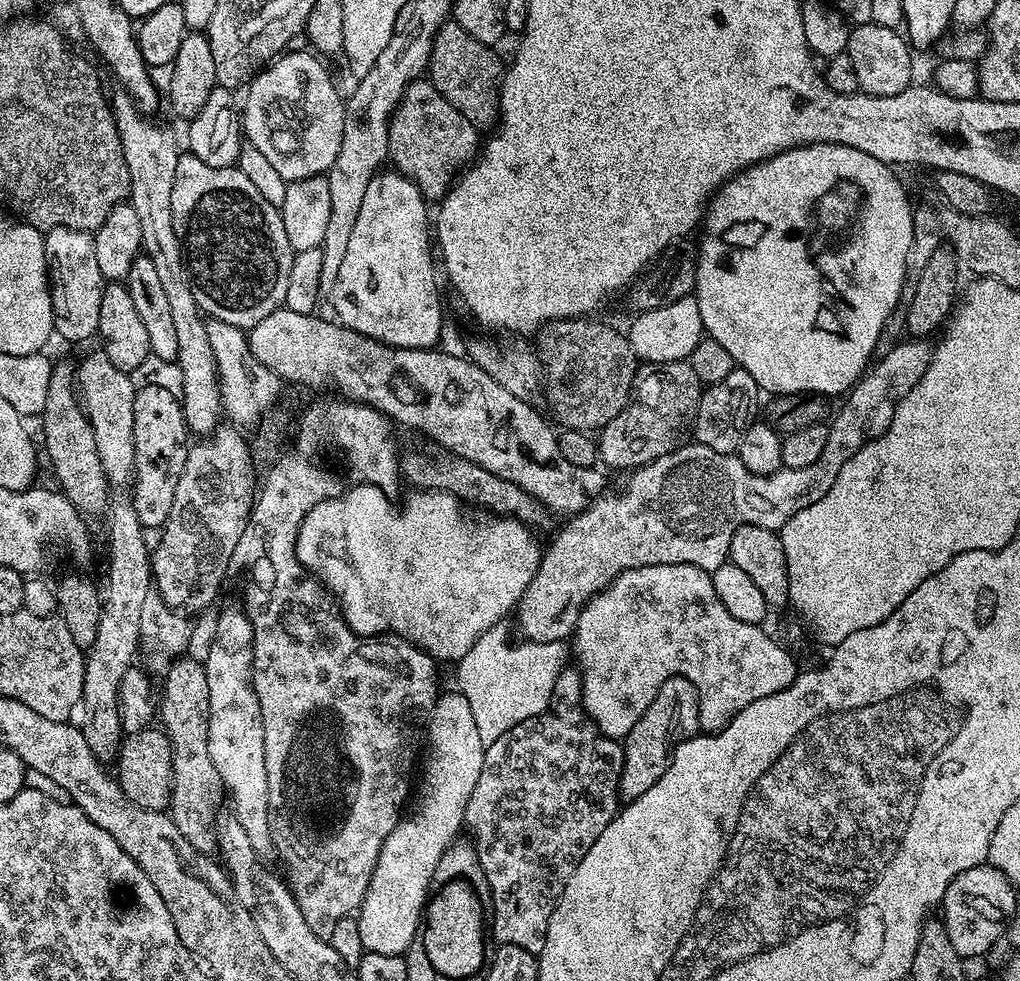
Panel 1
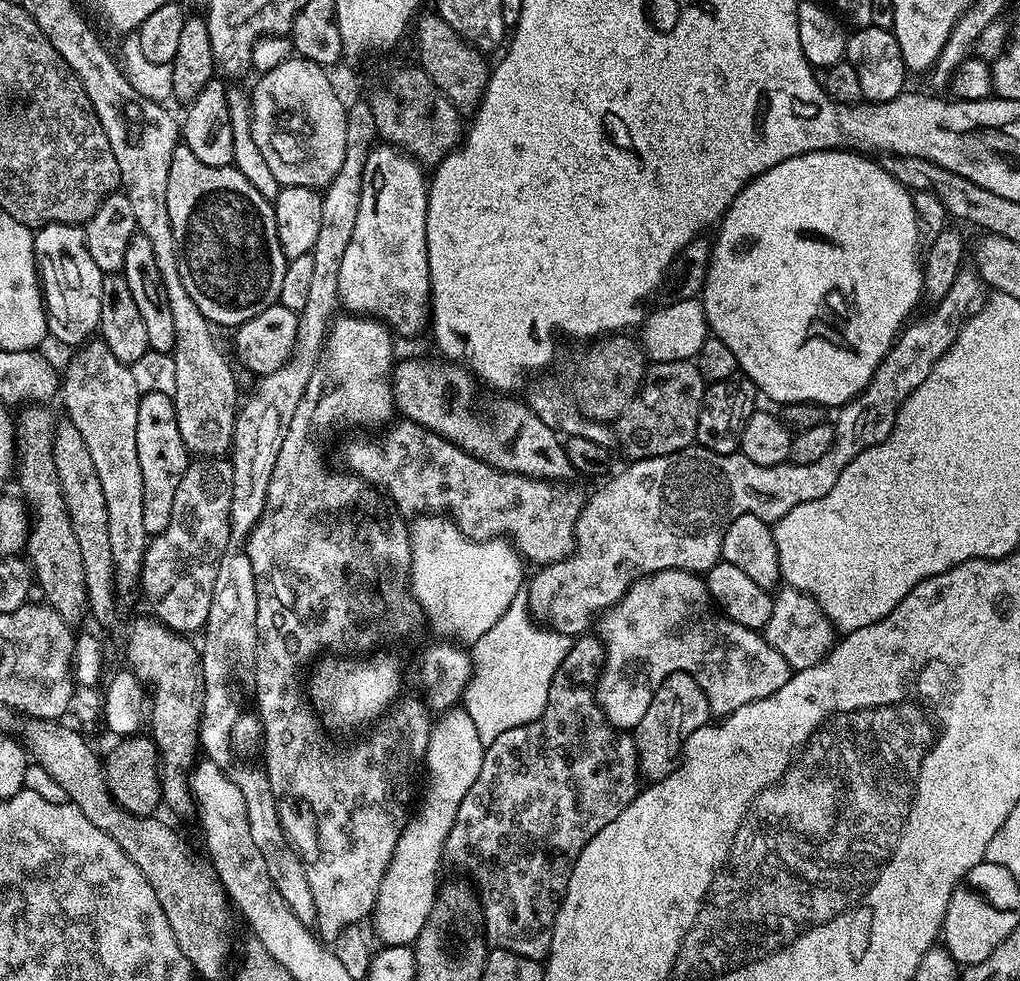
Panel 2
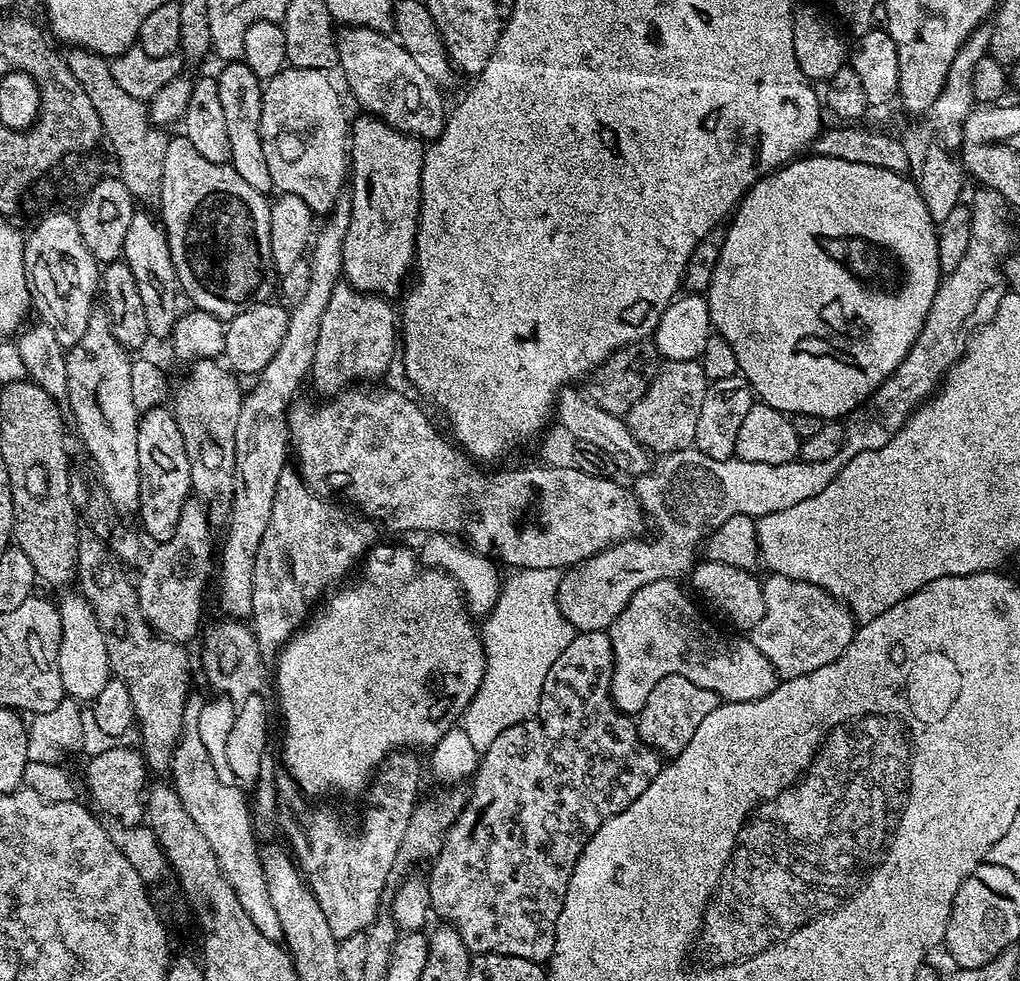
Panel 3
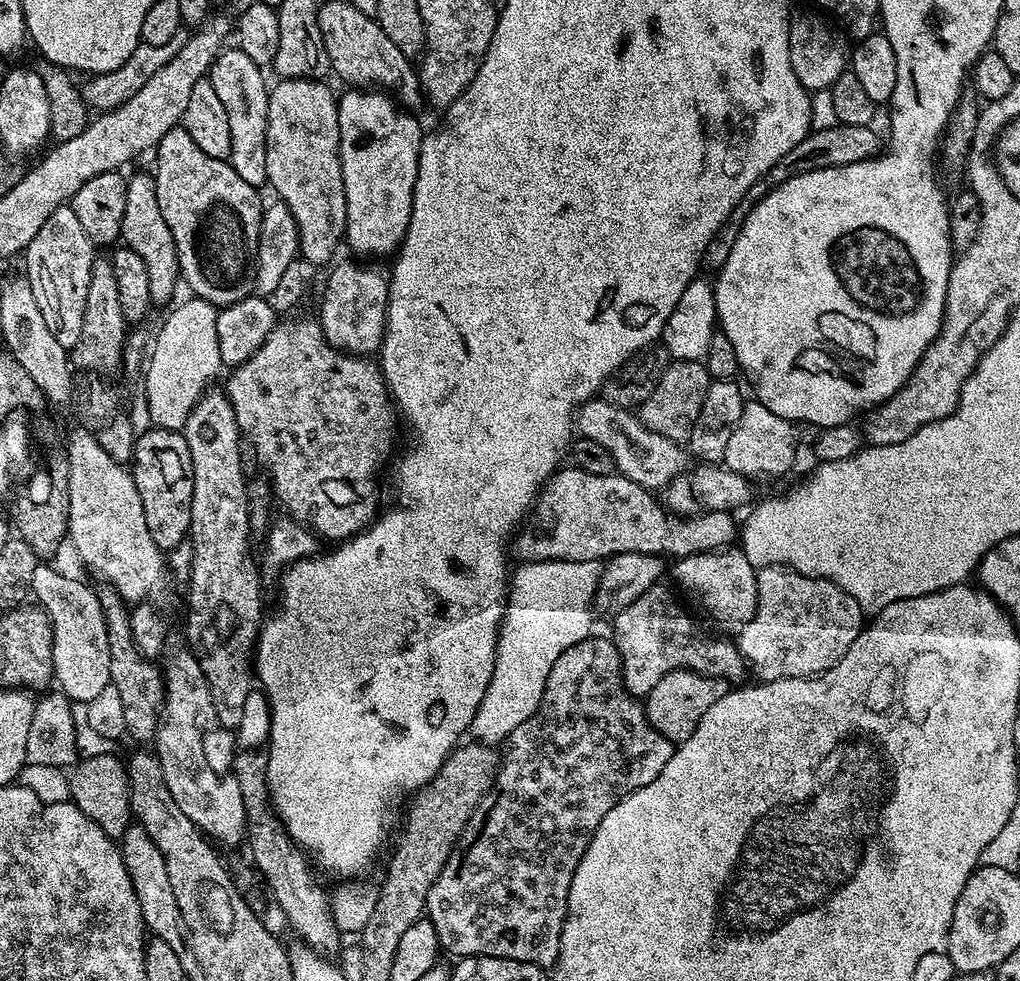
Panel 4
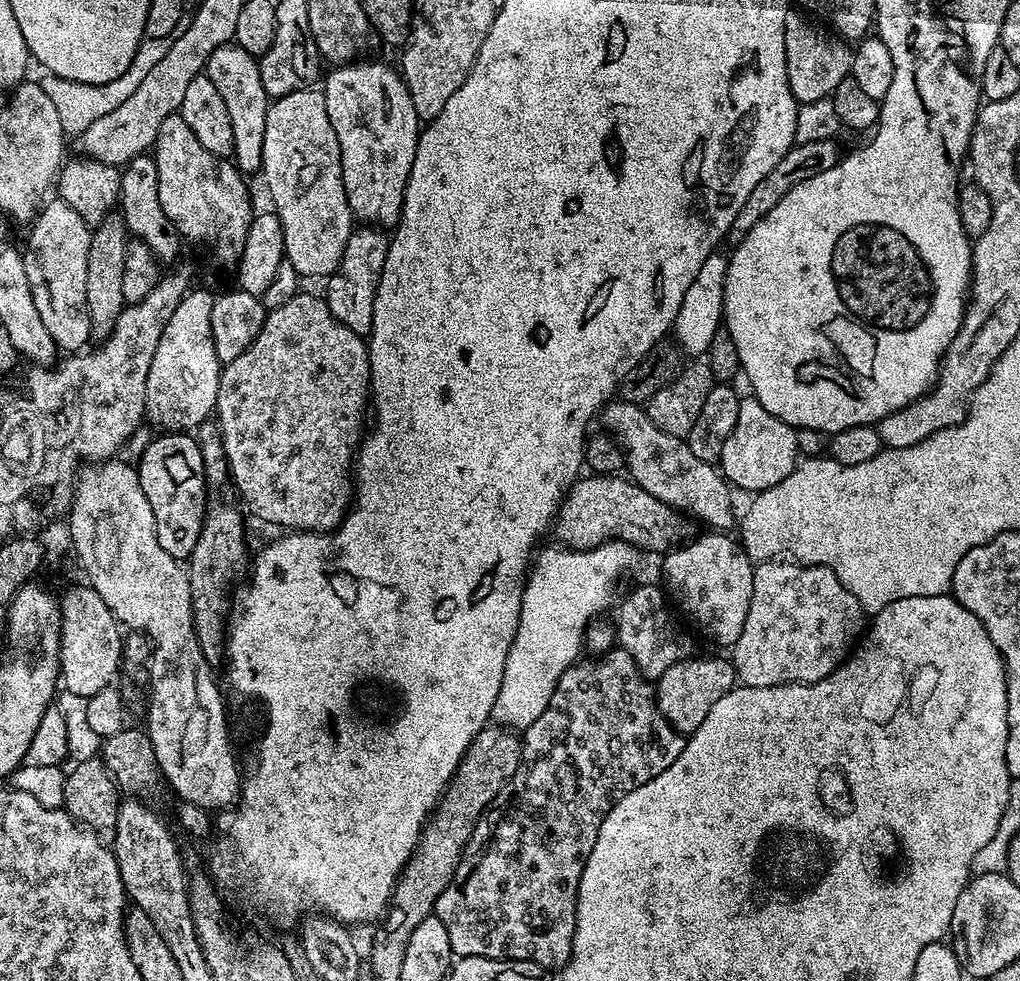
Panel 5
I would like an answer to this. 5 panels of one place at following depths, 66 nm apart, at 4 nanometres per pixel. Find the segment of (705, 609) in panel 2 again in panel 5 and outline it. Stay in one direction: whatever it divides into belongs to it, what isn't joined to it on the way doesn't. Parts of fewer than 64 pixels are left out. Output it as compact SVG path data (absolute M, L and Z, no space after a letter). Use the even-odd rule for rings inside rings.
M648 584L645 588L638 589L621 606L620 617L614 620L619 647L631 654L638 670L649 682L659 680L663 672L670 670L670 666L674 666L674 662L687 660L694 652L694 649L688 645L687 638L680 633L675 618L668 613L668 608L664 605L665 593L659 587L657 588Z

